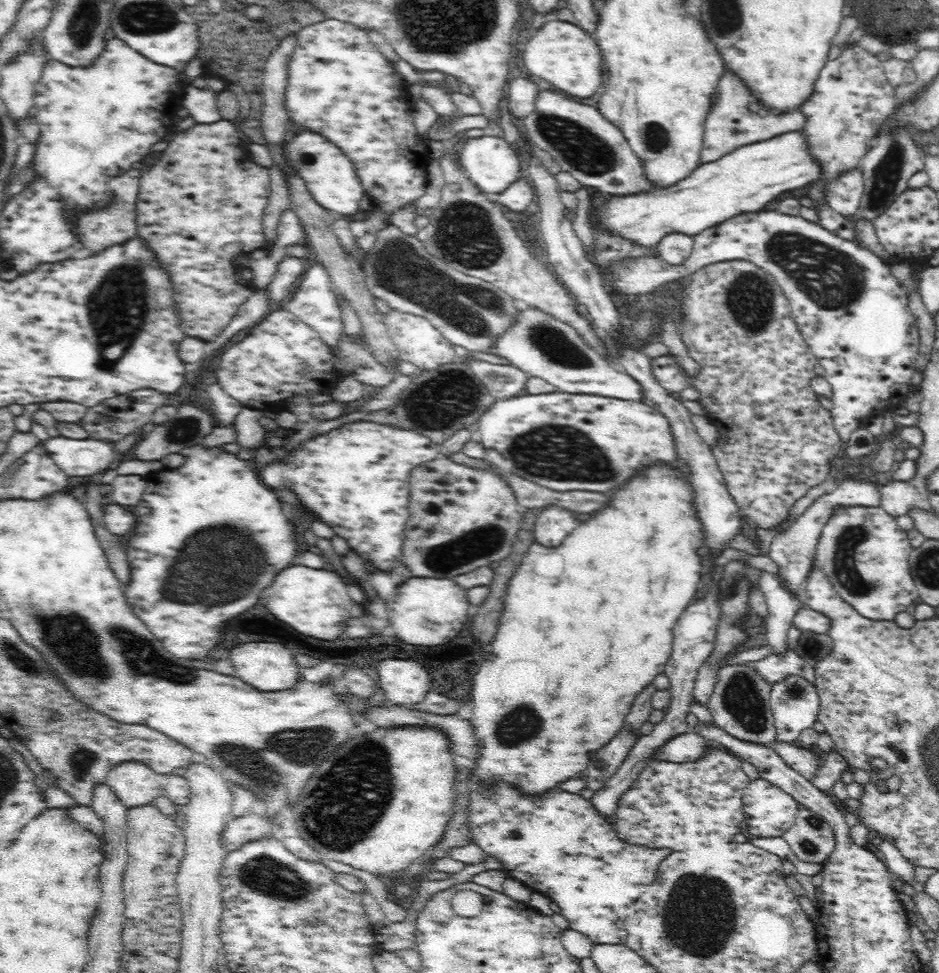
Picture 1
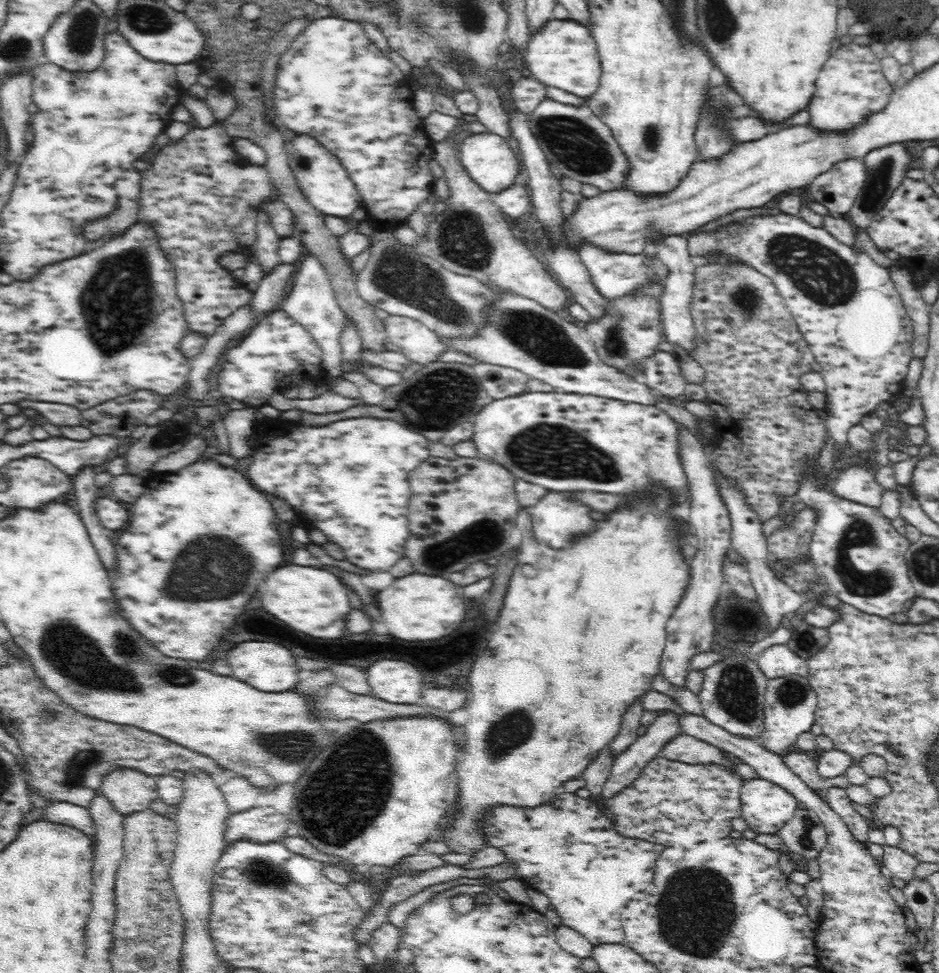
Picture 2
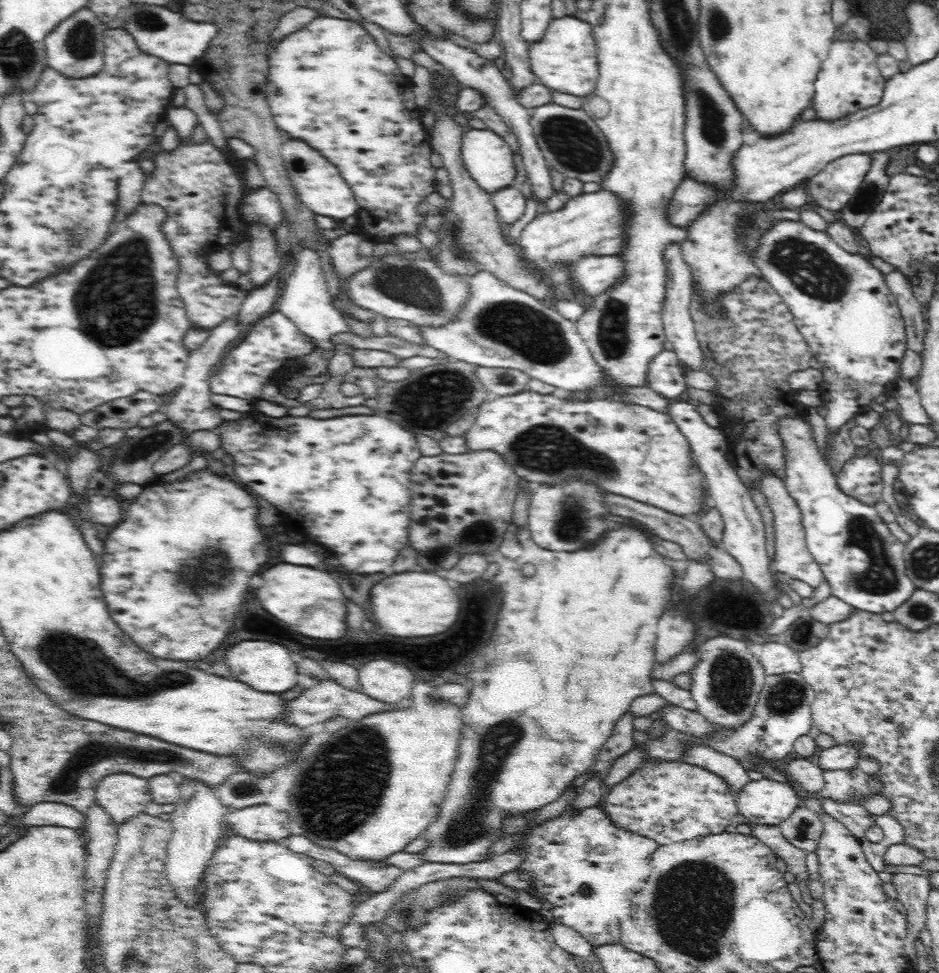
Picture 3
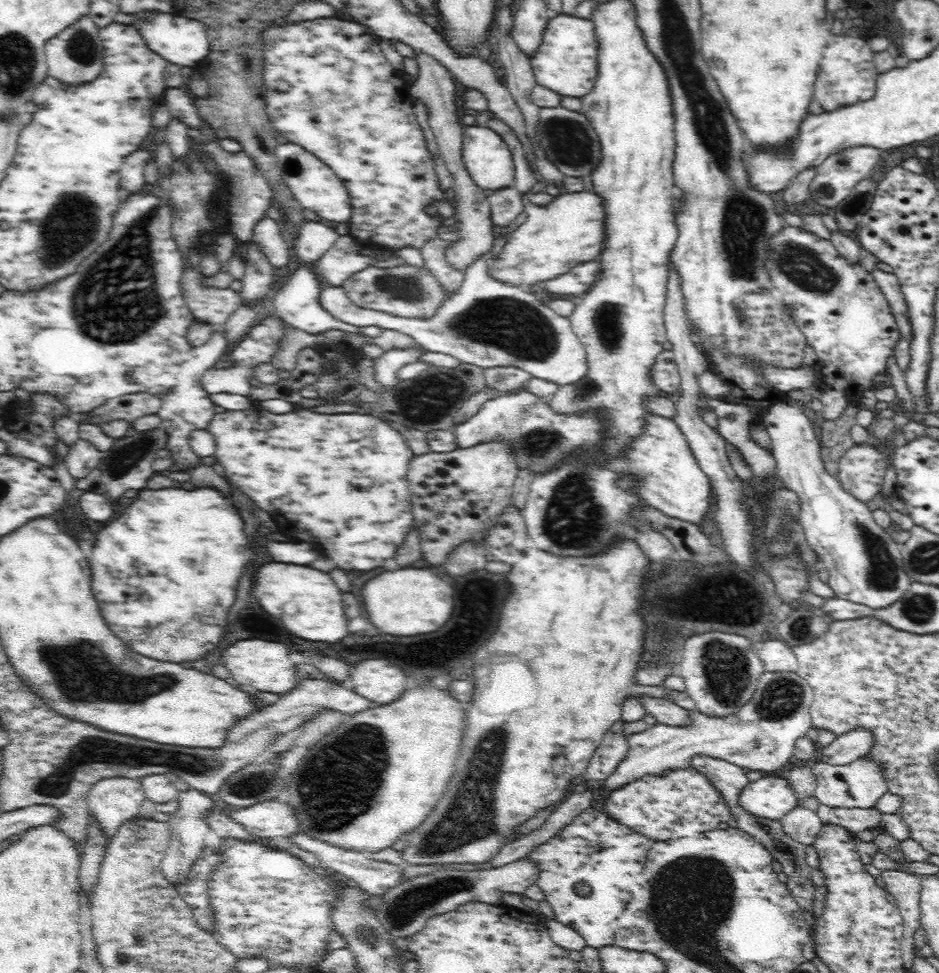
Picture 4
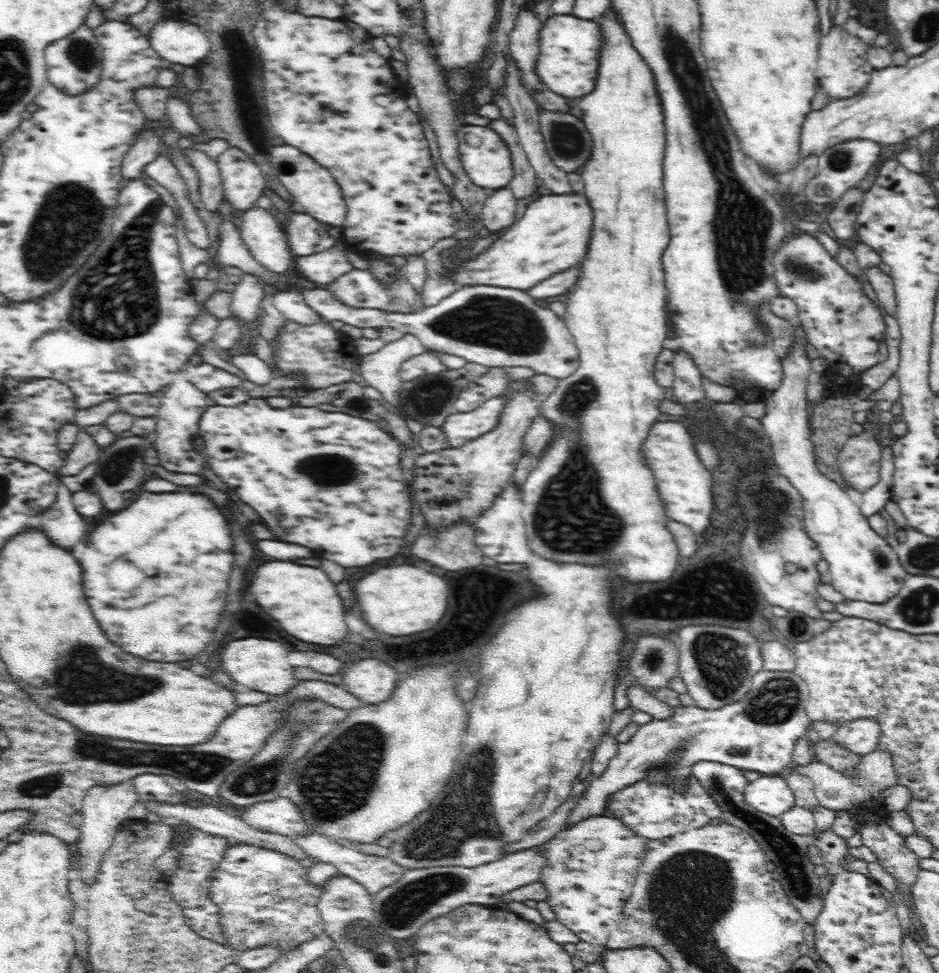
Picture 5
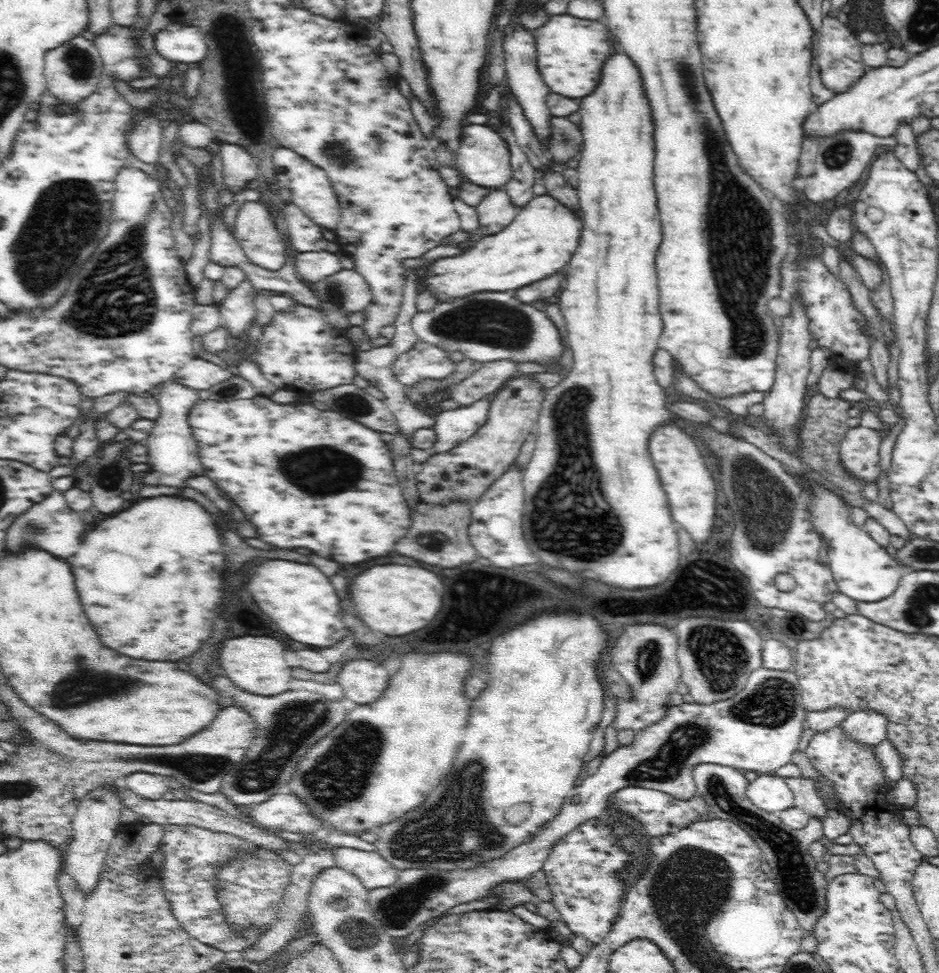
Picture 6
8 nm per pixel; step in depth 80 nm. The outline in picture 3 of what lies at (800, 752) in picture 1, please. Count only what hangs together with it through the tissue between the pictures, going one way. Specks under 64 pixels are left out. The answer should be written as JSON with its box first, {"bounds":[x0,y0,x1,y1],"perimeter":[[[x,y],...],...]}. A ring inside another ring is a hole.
{"bounds":[783,756,825,795],"perimeter":[[[790,756],[783,763],[793,784],[806,794],[817,795],[825,785],[824,772],[810,759]]]}

